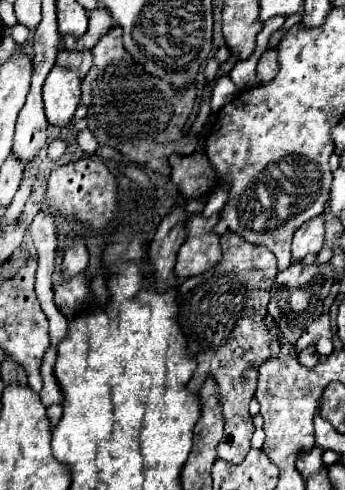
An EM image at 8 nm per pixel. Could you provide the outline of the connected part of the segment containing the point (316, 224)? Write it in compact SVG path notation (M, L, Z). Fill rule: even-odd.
M324 215L310 219L296 231L292 241L292 257L294 261L302 261L306 255L316 255L324 245Z

